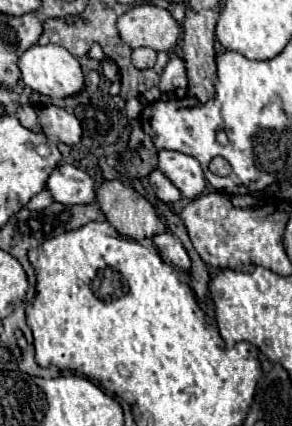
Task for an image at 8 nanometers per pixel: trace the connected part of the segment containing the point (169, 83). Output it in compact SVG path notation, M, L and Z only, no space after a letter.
M172 58L168 62L168 66L164 68L164 72L160 74L160 84L158 88L162 92L174 92L178 88L186 88L188 80L186 80L186 66L182 58Z

